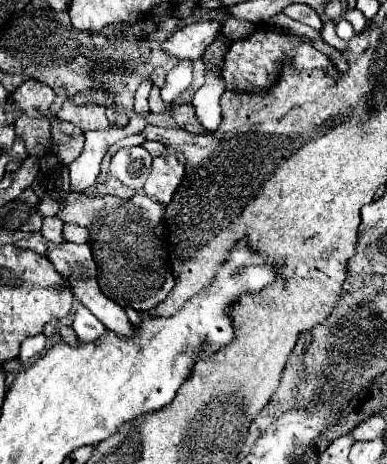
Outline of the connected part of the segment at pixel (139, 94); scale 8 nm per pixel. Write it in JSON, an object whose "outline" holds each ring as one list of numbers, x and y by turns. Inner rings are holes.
{"outline":[[146,79,146,81,142,81,142,85,140,85,136,91,134,98,134,111,136,113,143,114,150,111,148,103,150,87,152,87,152,81]]}

